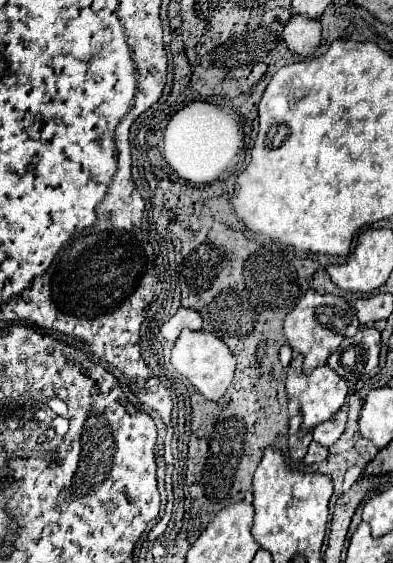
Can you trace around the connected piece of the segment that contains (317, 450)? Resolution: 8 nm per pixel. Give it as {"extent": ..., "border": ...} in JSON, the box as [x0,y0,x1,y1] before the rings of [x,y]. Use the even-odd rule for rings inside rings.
{"extent":[304,441,328,465],"border":[[[312,441],[310,447],[308,447],[308,453],[304,457],[304,463],[306,465],[312,465],[312,463],[318,463],[318,461],[324,461],[328,457],[328,447]]]}

